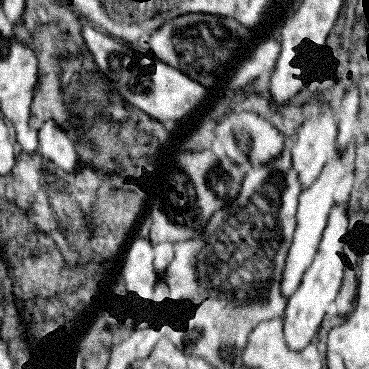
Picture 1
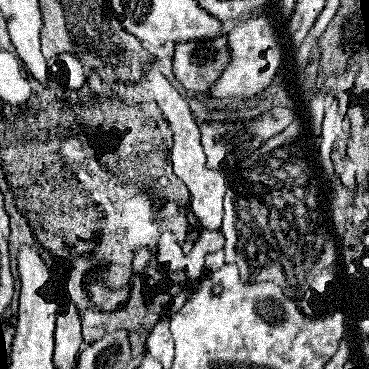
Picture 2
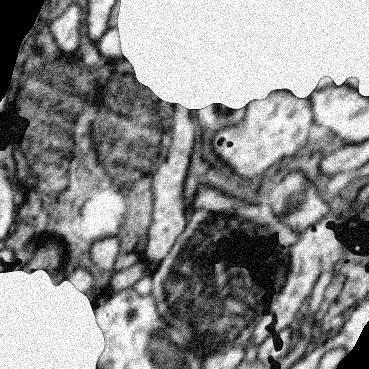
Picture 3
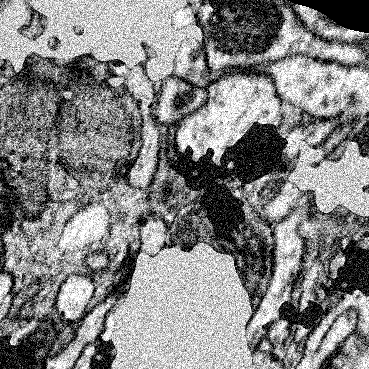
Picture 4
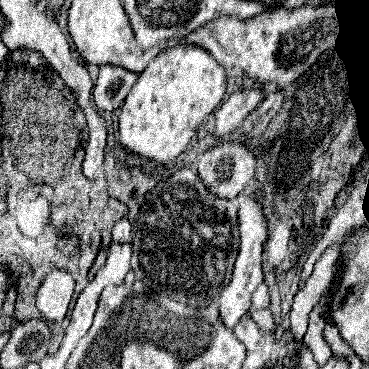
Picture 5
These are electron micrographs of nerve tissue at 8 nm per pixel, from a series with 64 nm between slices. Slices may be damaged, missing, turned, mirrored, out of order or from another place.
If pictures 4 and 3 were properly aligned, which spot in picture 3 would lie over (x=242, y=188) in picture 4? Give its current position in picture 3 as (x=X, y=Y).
(x=259, y=203)

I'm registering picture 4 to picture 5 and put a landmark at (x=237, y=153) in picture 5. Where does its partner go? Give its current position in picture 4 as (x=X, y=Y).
(x=280, y=190)

